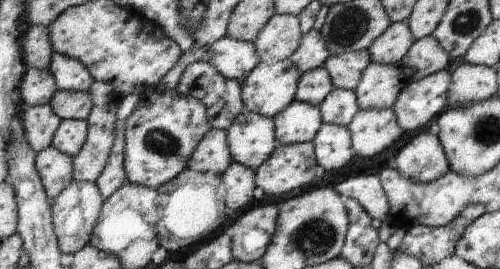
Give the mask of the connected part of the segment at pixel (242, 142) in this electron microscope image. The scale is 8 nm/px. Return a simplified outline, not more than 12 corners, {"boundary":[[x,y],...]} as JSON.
{"boundary":[[246,110],[226,131],[232,163],[257,171],[280,145]]}

